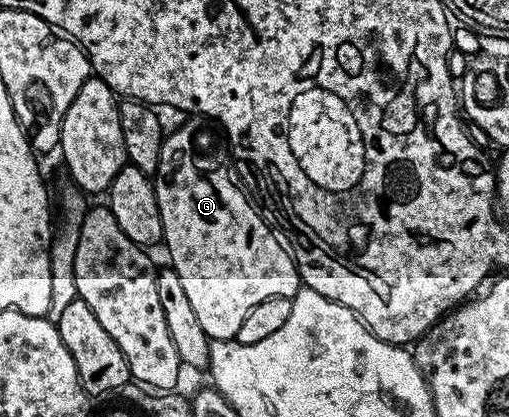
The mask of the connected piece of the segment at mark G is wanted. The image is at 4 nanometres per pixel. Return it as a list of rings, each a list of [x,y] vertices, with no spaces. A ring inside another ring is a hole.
[[[193,122],[178,130],[170,129],[161,149],[153,187],[165,229],[163,246],[169,249],[169,258],[173,261],[170,262],[171,269],[183,283],[183,292],[187,292],[187,300],[205,335],[210,340],[227,342],[236,339],[239,328],[257,305],[272,298],[291,300],[302,289],[303,283],[292,253],[271,229],[270,223],[261,217],[260,209],[250,201],[246,191],[235,181],[231,173],[230,151],[226,143],[218,138]]]

